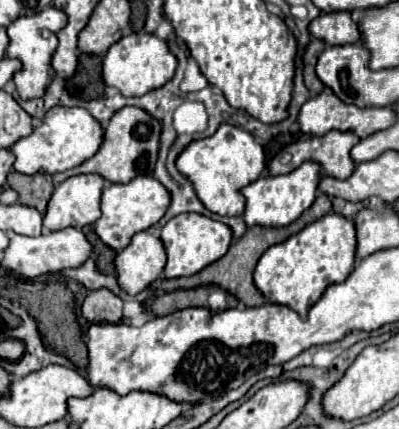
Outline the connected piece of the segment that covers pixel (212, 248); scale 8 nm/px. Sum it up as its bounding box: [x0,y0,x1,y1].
[161,214,231,278]

